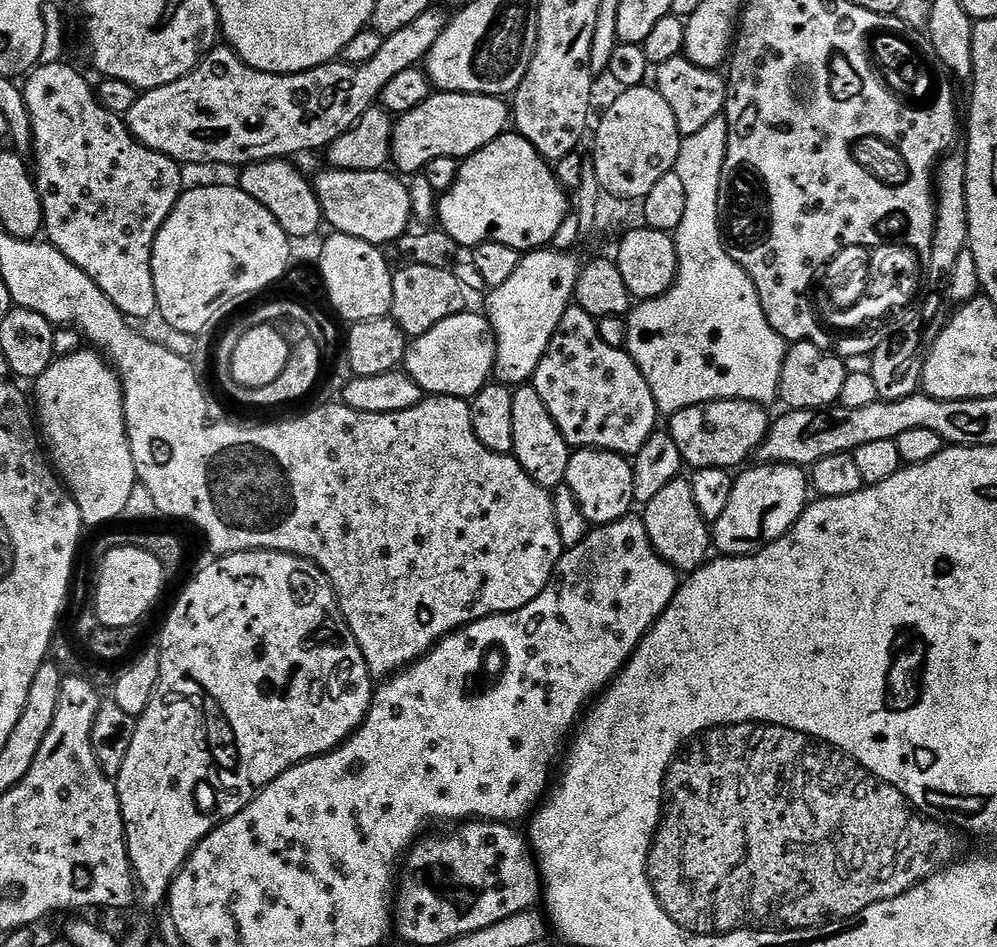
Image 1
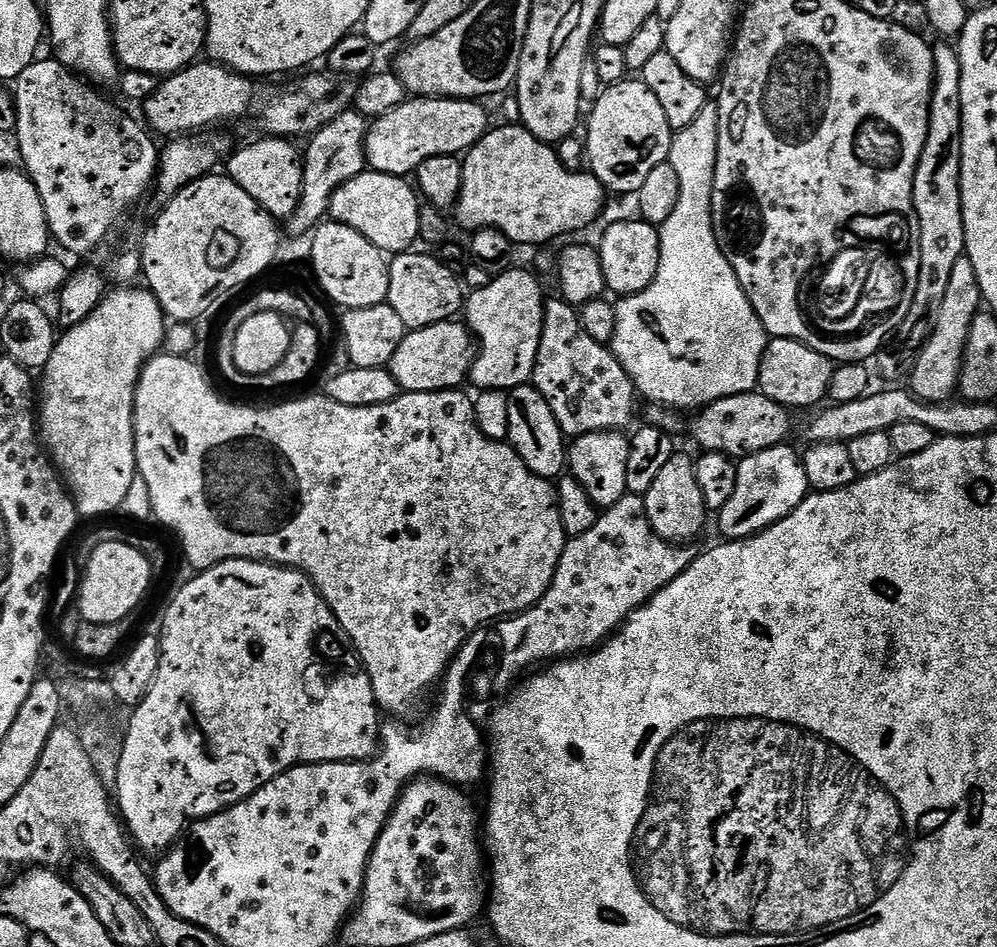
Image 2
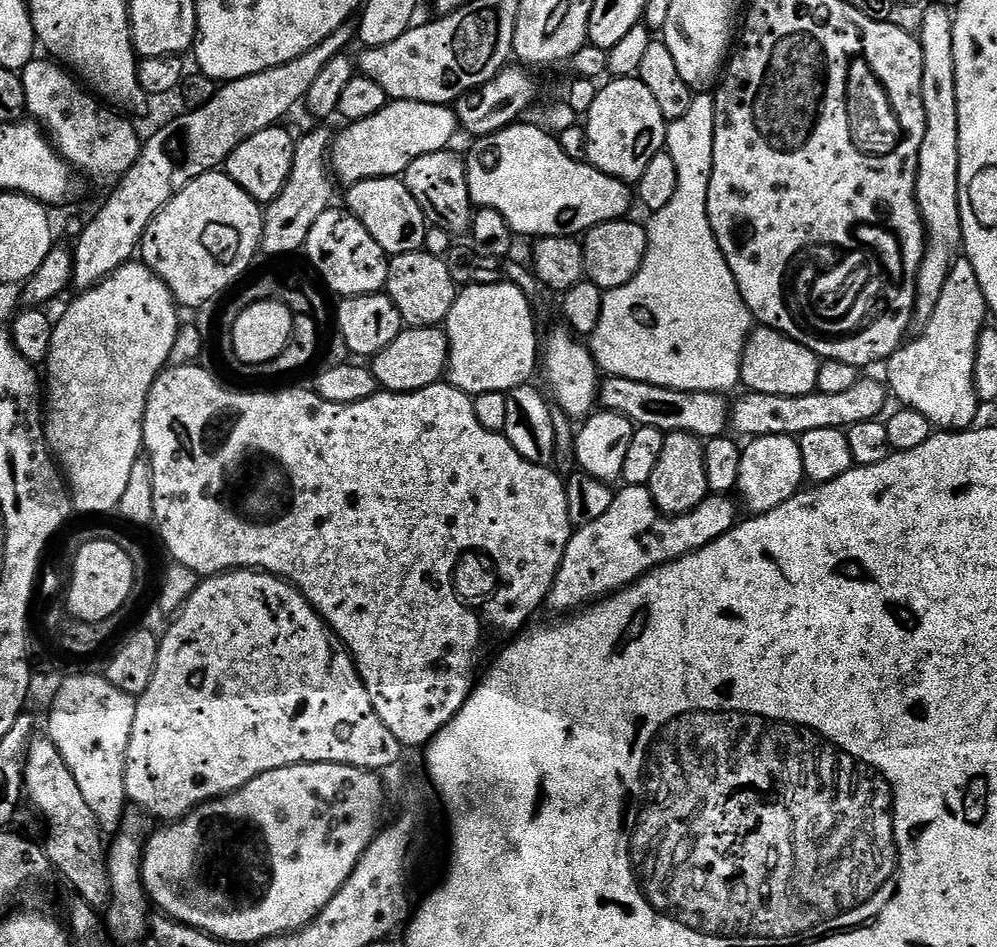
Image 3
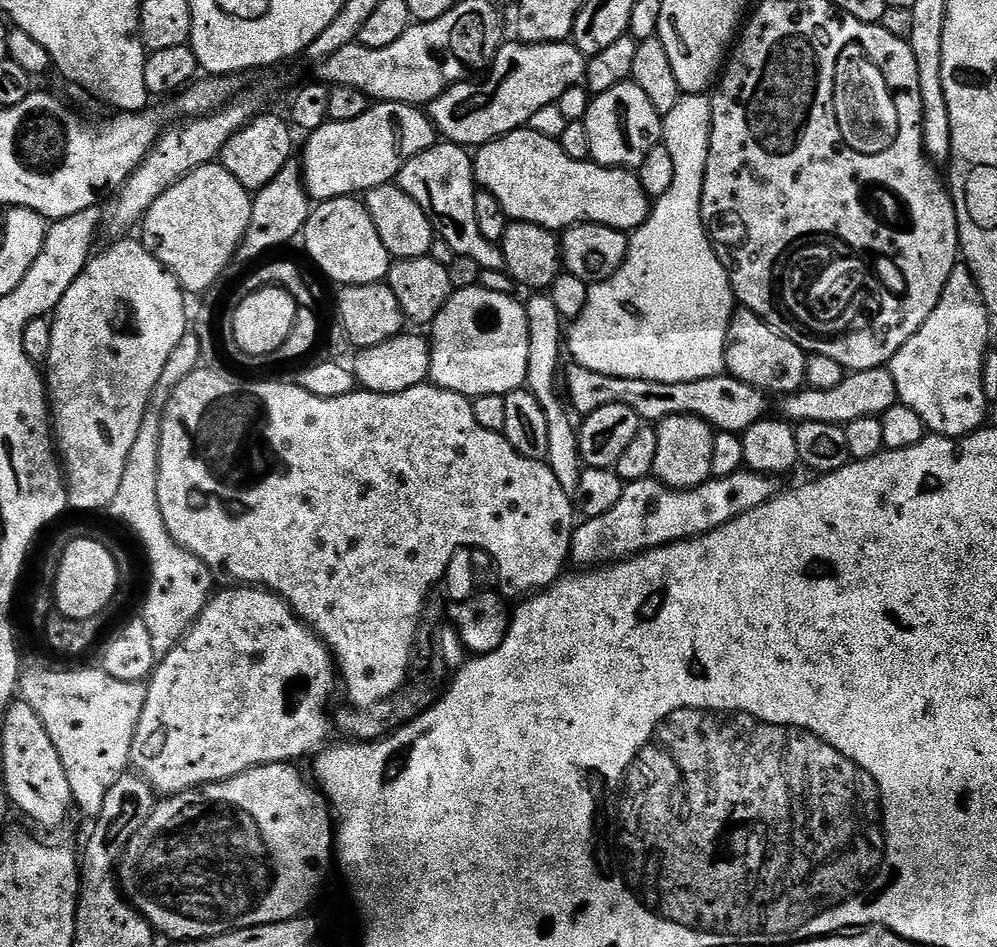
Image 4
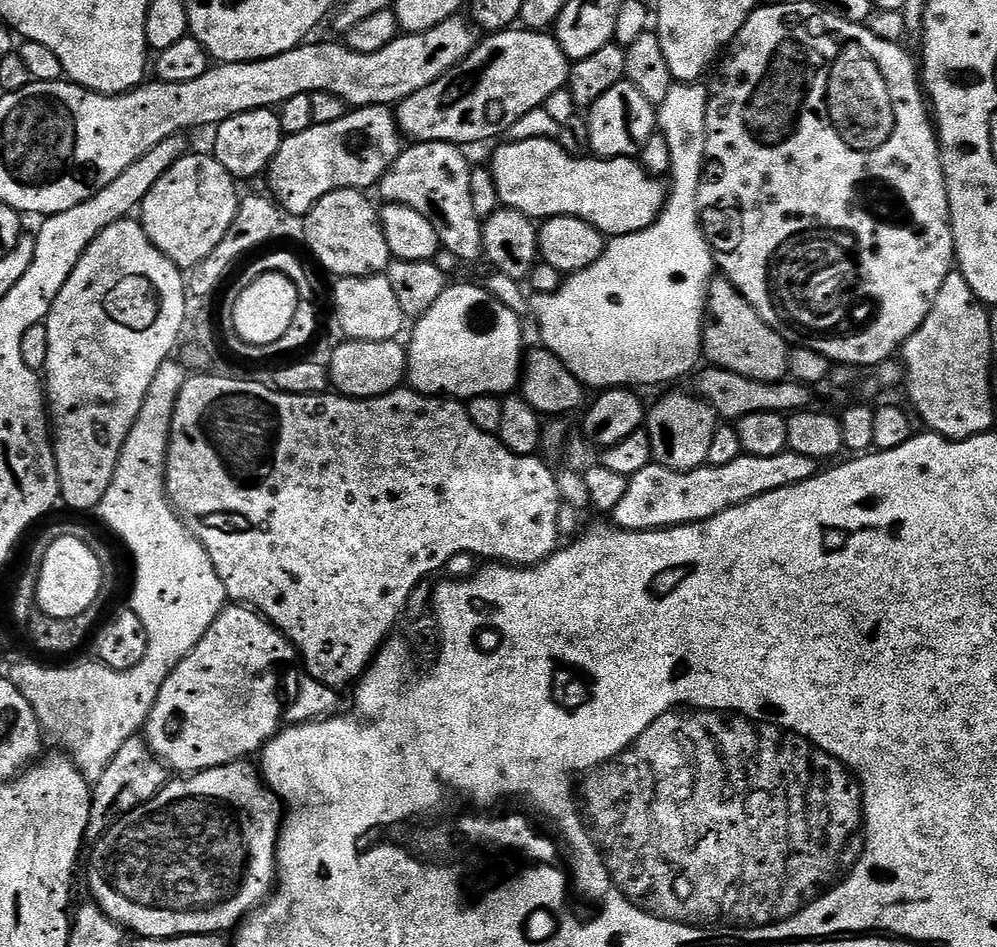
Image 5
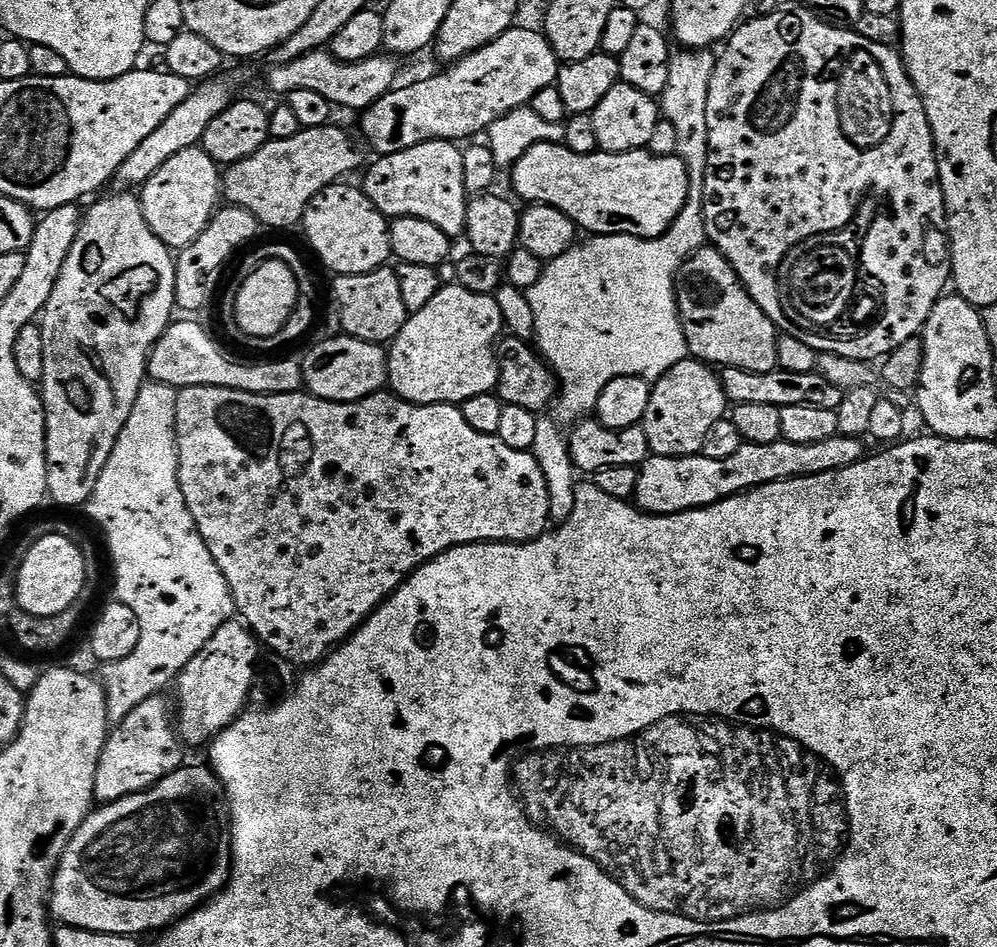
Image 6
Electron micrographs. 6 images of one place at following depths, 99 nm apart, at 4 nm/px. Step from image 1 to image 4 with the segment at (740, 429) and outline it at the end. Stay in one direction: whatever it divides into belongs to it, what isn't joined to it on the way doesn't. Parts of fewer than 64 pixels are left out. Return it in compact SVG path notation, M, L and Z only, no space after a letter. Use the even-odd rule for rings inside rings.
M887 367L871 368L861 372L849 371L838 386L830 390L814 390L805 387L799 392L790 392L783 397L780 404L783 419L793 425L806 422L826 422L841 426L854 422L858 418L881 417L890 406L898 403L898 386L894 386L894 378Z

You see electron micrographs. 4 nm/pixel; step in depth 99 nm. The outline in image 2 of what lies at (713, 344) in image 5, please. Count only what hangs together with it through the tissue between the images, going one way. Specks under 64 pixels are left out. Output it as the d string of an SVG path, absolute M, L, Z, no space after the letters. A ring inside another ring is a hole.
M777 336L769 339L762 354L758 391L789 410L812 407L815 409L815 404L827 397L833 367L833 361L818 354L818 350L810 350L810 346L797 340Z

